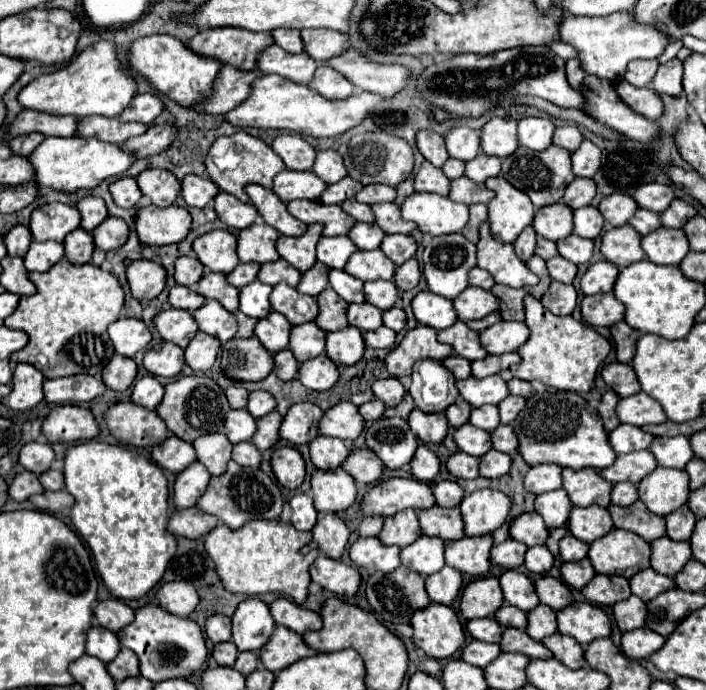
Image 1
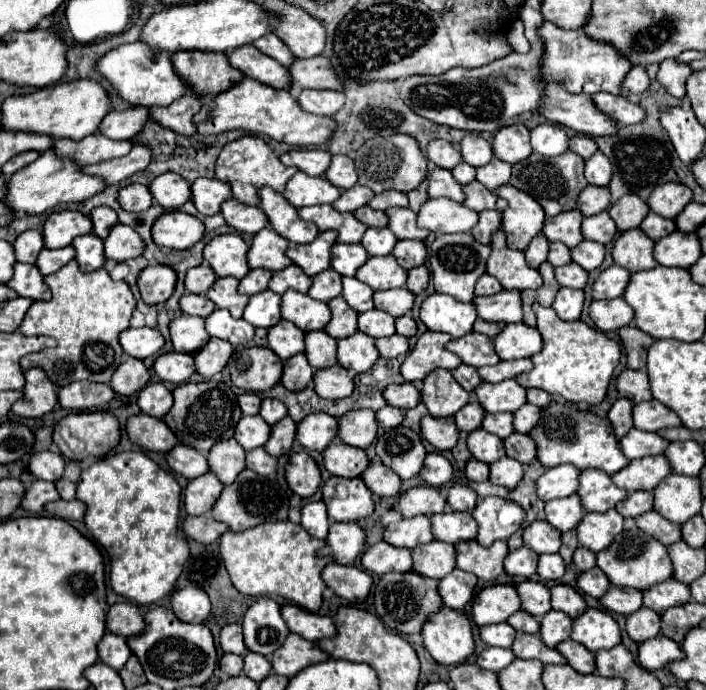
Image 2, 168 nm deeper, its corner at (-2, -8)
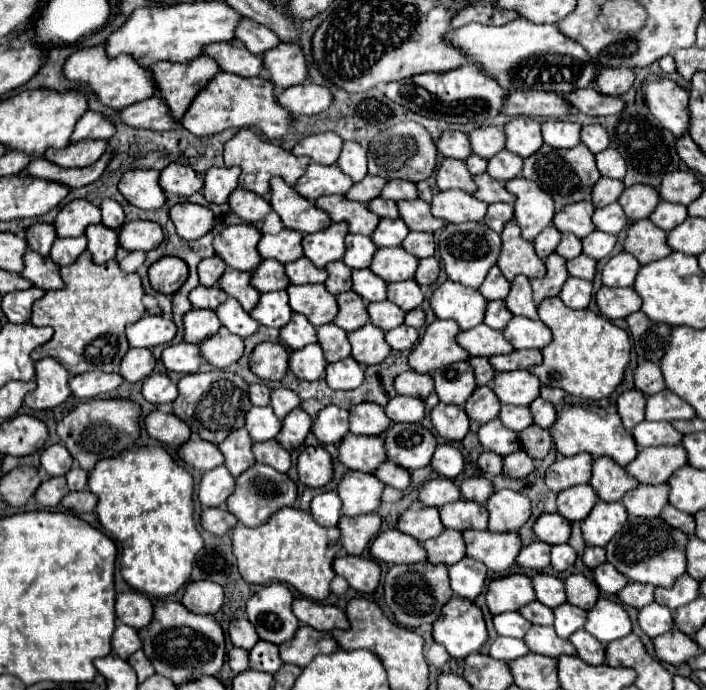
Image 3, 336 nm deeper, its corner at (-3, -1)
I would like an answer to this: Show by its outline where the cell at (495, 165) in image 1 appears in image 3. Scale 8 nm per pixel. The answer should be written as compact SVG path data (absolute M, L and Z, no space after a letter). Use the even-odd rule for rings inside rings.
M504 149L498 155L494 155L492 159L488 159L486 173L492 179L496 179L496 181L506 183L506 181L510 181L510 179L514 179L514 177L520 175L522 163L524 163L522 157L518 157L518 155L514 155L514 153L510 153L510 151Z

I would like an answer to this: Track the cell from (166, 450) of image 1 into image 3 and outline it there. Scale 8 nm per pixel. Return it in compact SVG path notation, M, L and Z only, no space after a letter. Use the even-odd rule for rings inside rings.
M198 437L188 439L178 449L178 457L186 465L190 465L198 471L210 471L210 469L224 463L224 457L222 457L222 453L218 451L218 447L214 443L206 443L204 439L198 439Z

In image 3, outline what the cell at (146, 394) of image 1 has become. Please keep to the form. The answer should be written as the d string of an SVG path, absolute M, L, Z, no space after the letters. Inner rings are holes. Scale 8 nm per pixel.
M150 375L142 385L142 395L146 401L160 405L160 403L172 403L178 395L176 383L172 383L166 375Z

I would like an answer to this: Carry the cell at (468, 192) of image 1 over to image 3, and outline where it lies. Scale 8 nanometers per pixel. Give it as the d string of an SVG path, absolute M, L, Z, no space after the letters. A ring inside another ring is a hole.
M482 173L482 175L476 175L474 177L474 183L478 185L478 191L474 193L474 197L478 201L484 201L484 203L498 203L498 201L504 201L504 203L514 203L516 197L512 193L508 193L504 189L504 185L500 181L494 181L488 173Z

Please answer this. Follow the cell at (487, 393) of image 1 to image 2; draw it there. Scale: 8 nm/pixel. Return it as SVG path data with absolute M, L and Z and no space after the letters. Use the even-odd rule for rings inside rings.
M503 380L497 384L481 382L475 396L487 412L515 412L527 402L527 390L515 380Z

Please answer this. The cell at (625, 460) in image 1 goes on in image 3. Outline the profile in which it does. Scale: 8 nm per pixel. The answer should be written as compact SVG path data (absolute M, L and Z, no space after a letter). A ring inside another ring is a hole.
M680 445L674 447L646 447L624 469L638 481L648 485L666 483L670 475L686 465L686 451Z

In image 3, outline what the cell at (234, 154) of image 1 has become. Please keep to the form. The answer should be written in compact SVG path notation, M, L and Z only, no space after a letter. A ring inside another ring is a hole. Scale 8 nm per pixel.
M240 129L226 145L224 145L224 165L232 167L238 165L242 169L238 187L248 189L264 197L270 191L270 179L272 177L282 177L290 187L298 181L298 177L306 171L310 159L306 157L294 157L290 151L284 151L278 145L272 145L260 137L258 131L254 129Z

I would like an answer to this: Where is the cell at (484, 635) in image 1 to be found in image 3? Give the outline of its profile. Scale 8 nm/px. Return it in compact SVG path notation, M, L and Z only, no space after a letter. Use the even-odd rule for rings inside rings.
M502 613L502 615L494 615L494 629L498 635L506 635L506 637L516 637L522 639L526 635L526 631L532 627L530 621L526 621L520 613Z

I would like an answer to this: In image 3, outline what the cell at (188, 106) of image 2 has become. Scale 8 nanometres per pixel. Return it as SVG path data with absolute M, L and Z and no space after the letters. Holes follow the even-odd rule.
M150 97L122 109L120 117L126 125L138 129L172 131L174 127L180 127L180 123L174 123L174 119L170 119L170 107L166 107L166 103L162 103L158 97Z

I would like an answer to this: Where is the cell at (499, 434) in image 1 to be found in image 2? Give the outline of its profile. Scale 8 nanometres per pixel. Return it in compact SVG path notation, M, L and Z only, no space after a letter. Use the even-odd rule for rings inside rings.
M515 432L509 438L505 438L505 450L509 458L519 460L521 464L531 464L537 458L537 446L527 434Z

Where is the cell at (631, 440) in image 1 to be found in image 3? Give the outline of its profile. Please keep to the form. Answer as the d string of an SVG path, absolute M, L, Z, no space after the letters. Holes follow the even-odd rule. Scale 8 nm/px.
M642 421L632 431L634 441L638 447L650 447L650 445L678 445L682 439L682 433L678 433L668 421Z

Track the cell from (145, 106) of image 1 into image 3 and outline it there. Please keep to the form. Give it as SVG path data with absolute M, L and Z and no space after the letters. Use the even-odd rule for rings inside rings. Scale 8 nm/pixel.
M86 111L82 115L82 119L76 123L72 141L80 141L84 137L92 137L92 139L110 139L116 133L116 125L104 117L102 113L96 111Z

